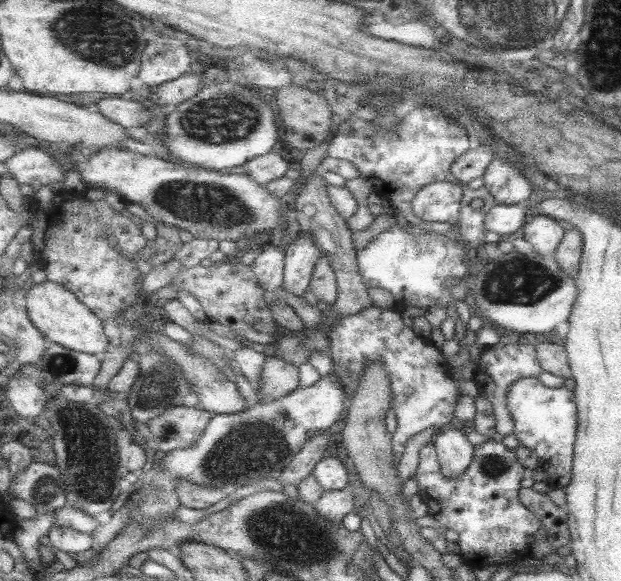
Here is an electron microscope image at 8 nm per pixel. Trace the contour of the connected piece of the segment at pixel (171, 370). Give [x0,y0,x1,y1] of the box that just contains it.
[127,349,193,425]

